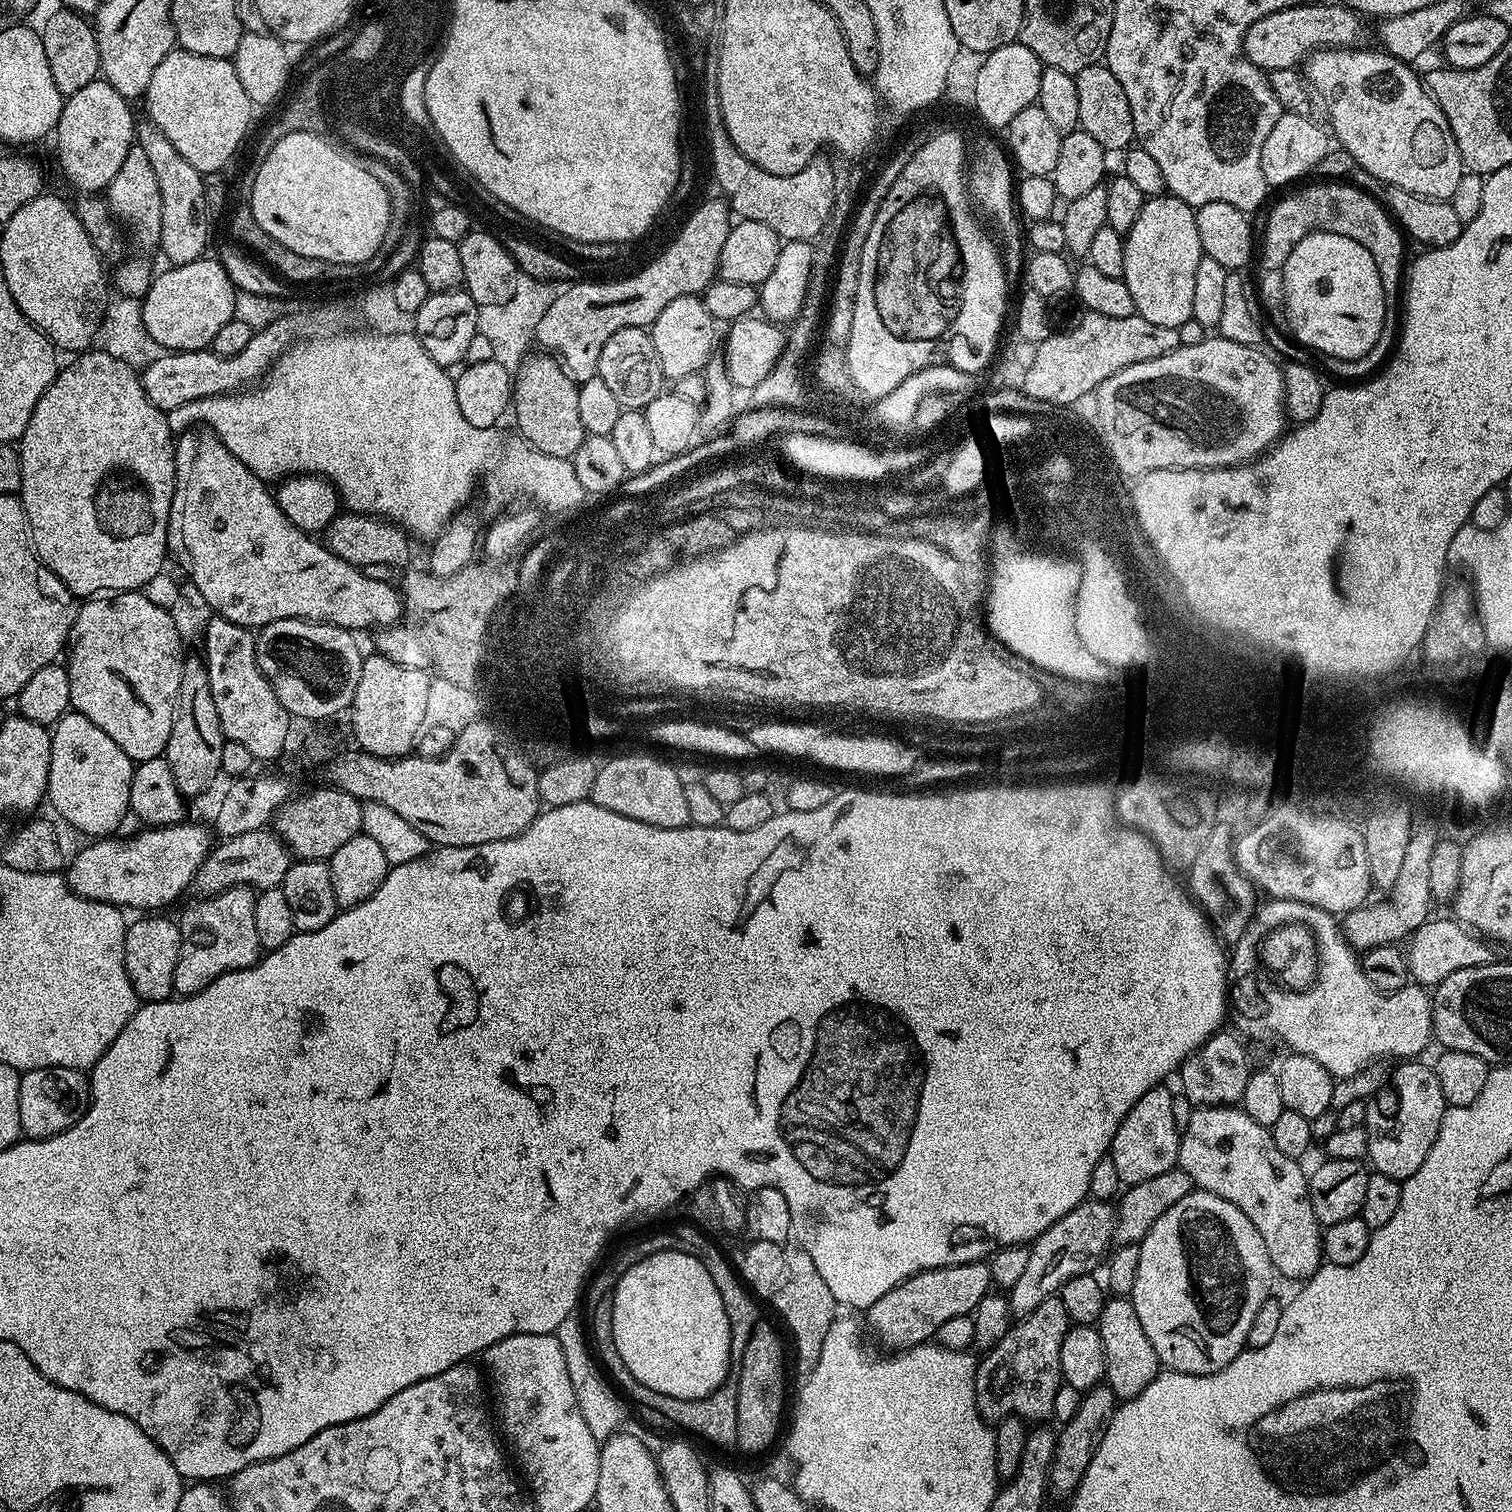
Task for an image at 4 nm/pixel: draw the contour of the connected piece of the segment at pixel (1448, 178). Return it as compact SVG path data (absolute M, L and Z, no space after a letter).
M1364 47L1322 48L1313 52L1302 65L1304 79L1328 99L1328 120L1332 123L1330 132L1335 143L1354 154L1357 169L1361 173L1369 172L1374 179L1381 180L1381 185L1401 188L1428 200L1449 201L1466 169L1446 122L1446 114L1428 93L1411 63L1386 51L1371 52Z

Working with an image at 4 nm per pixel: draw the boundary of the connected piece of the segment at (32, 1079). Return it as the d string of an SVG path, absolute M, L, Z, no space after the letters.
M35 1068L20 1077L18 1110L22 1113L22 1130L30 1140L45 1140L62 1134L84 1116L90 1103L90 1080L78 1068Z

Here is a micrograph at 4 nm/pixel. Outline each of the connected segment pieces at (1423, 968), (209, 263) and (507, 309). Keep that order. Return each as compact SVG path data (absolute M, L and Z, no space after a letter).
M1429 918L1419 930L1412 933L1407 944L1408 971L1411 979L1420 986L1441 984L1446 978L1450 978L1450 974L1454 974L1454 970L1491 964L1494 960L1493 945L1485 937L1461 926L1452 918L1449 920Z
M208 259L165 267L165 272L153 279L150 290L142 297L142 322L146 333L164 350L198 352L207 349L214 334L237 315L238 289L219 259Z
M519 273L516 294L508 304L480 306L479 314L476 315L476 328L493 345L494 361L501 363L511 372L518 370L527 353L526 348L528 344L531 345L537 326L543 315L546 314L547 307L550 306L556 293L557 291L553 285L530 278L529 275L524 273Z

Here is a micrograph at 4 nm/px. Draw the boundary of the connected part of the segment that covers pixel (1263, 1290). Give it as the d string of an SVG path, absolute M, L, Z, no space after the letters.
M1194 1190L1189 1196L1182 1198L1182 1202L1170 1206L1170 1210L1158 1218L1138 1247L1138 1278L1134 1278L1134 1290L1130 1299L1138 1314L1138 1322L1142 1322L1142 1330L1146 1330L1146 1338L1150 1338L1150 1346L1154 1346L1154 1354L1158 1354L1161 1365L1173 1372L1205 1376L1220 1372L1227 1364L1234 1362L1234 1358L1245 1351L1254 1314L1258 1314L1258 1310L1270 1298L1271 1292L1268 1291L1272 1288L1272 1276L1274 1277L1270 1254L1266 1254L1266 1242L1262 1242L1262 1234L1254 1230L1254 1222L1250 1222L1250 1218L1246 1218L1246 1214L1242 1214L1242 1210L1234 1206L1234 1202L1226 1202L1226 1198L1218 1198L1218 1194Z

